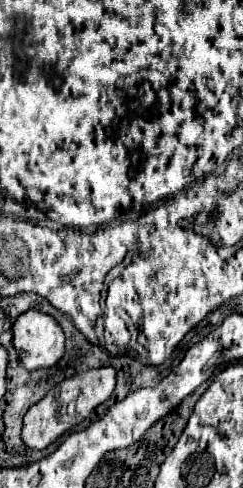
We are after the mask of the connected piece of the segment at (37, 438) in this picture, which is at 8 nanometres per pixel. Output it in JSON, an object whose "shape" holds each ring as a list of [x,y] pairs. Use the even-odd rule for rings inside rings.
{"shape":[[[101,367],[101,369],[91,369],[85,371],[81,375],[69,377],[63,383],[55,385],[39,403],[35,403],[33,407],[27,409],[25,417],[23,417],[23,443],[31,449],[45,449],[51,443],[55,443],[63,433],[67,433],[73,425],[81,423],[85,417],[89,417],[89,413],[105,403],[113,391],[115,391],[115,383],[117,383],[117,371],[113,367]],[[71,401],[77,401],[77,415],[75,419],[69,417],[67,413],[67,405]]]}

